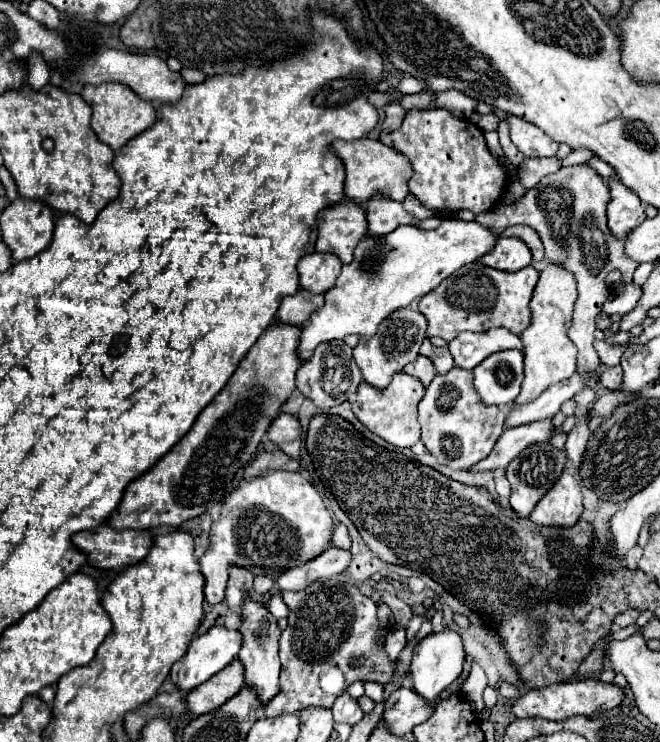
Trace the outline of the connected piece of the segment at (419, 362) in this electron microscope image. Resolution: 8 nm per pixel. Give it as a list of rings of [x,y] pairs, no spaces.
[[[421,354],[413,360],[413,364],[407,364],[405,372],[417,376],[425,386],[435,378],[435,366],[431,364],[431,360],[427,360],[427,356],[421,356]]]

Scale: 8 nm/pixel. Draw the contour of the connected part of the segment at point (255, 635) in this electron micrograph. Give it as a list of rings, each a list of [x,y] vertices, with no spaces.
[[[245,596],[243,602],[243,616],[241,616],[241,636],[243,636],[243,644],[239,650],[239,660],[245,666],[245,684],[253,686],[261,698],[263,704],[267,704],[277,692],[279,692],[279,636],[281,636],[281,628],[277,624],[277,618],[271,616],[271,612],[267,610],[267,606],[263,606],[261,602],[251,600],[249,596]]]

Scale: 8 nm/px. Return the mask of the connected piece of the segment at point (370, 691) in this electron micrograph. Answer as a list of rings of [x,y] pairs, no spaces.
[[[365,682],[365,694],[367,694],[371,700],[379,702],[379,704],[383,704],[383,702],[385,702],[385,698],[383,698],[383,694],[385,694],[385,686],[381,686],[381,684]]]

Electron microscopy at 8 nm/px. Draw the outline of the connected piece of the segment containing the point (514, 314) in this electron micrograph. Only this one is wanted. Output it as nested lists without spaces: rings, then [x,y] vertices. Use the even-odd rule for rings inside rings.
[[[481,262],[465,264],[421,298],[419,312],[427,318],[427,336],[439,336],[449,342],[465,330],[485,332],[499,326],[513,334],[521,334],[529,326],[529,300],[537,278],[539,272],[533,266],[517,272],[501,272]]]

